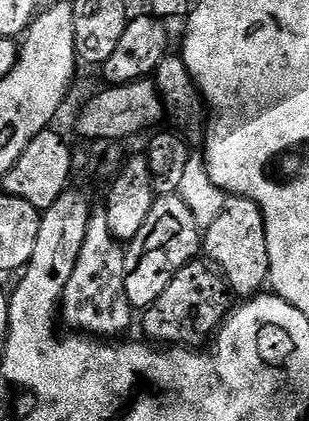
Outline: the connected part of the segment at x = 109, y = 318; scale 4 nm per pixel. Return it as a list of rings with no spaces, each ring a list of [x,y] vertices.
[[[94,211],[89,218],[80,258],[62,298],[61,316],[70,329],[100,338],[117,338],[130,328],[132,320],[134,323],[135,310],[127,299],[125,251],[111,232],[105,212]]]

